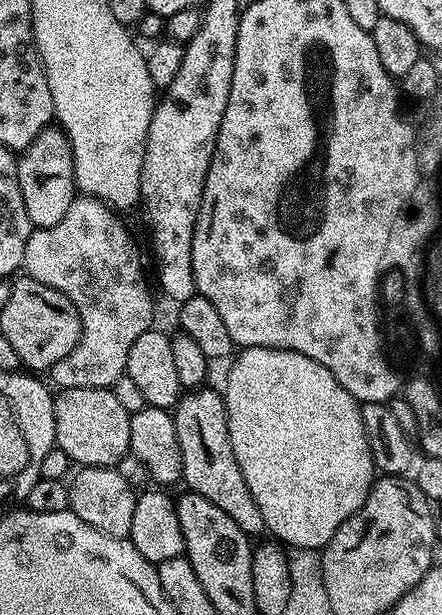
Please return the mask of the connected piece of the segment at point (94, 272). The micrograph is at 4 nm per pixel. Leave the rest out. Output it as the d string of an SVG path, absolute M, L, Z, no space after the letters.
M76 195L74 202L65 213L65 218L57 226L35 228L29 242L25 242L23 268L32 280L55 288L73 306L81 318L81 338L61 362L49 370L50 383L56 389L65 388L111 388L117 378L125 375L129 350L141 334L152 331L155 320L155 300L151 297L151 288L147 285L147 272L143 269L143 260L139 257L139 248L131 237L129 229L116 209L109 207L96 196Z

